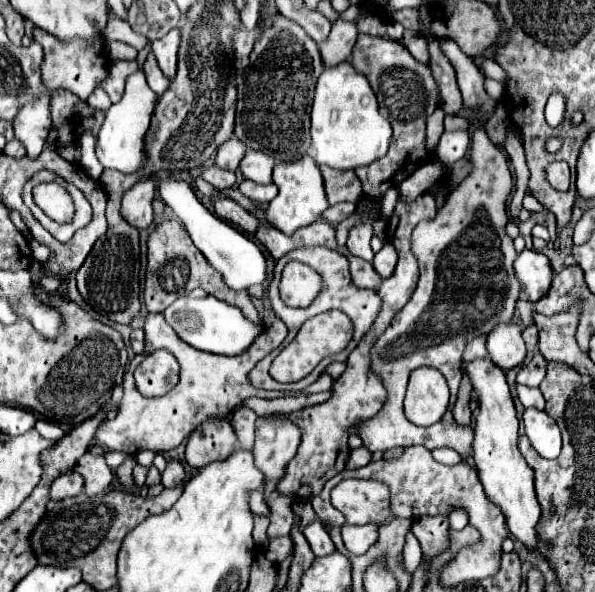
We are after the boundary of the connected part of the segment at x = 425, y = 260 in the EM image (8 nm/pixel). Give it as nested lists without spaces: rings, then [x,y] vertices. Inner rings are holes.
[[[475,129],[471,135],[471,149],[469,149],[469,163],[471,163],[471,173],[455,187],[443,205],[443,209],[437,211],[437,215],[431,221],[421,221],[415,231],[413,231],[413,253],[419,261],[421,277],[415,293],[411,295],[409,303],[393,317],[391,325],[387,331],[377,339],[371,351],[371,361],[373,361],[373,371],[381,375],[385,387],[387,387],[387,401],[379,415],[359,421],[361,427],[361,439],[363,445],[375,453],[375,451],[387,451],[395,447],[409,447],[409,445],[423,445],[425,449],[433,451],[437,447],[451,447],[459,455],[471,455],[471,443],[473,443],[473,429],[471,427],[461,427],[453,419],[453,407],[457,401],[457,391],[461,385],[461,355],[469,339],[475,335],[487,335],[495,325],[507,323],[513,317],[517,295],[521,291],[521,285],[513,273],[513,261],[517,257],[517,251],[513,249],[513,241],[505,235],[505,225],[507,225],[507,211],[505,211],[505,201],[507,195],[513,187],[513,177],[507,165],[507,157],[503,151],[491,143],[487,133],[483,129]],[[417,367],[435,367],[439,369],[451,389],[451,405],[443,419],[431,427],[417,427],[407,421],[403,415],[403,397],[407,389],[407,379],[409,373]]]

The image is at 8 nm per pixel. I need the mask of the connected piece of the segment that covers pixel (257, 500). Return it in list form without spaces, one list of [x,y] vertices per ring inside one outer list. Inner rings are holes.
[[[255,491],[255,493],[251,495],[249,507],[251,507],[251,511],[253,511],[255,515],[263,515],[263,517],[271,517],[271,509],[269,509],[269,505],[265,503],[265,499],[263,499],[263,493],[261,493],[261,491]]]

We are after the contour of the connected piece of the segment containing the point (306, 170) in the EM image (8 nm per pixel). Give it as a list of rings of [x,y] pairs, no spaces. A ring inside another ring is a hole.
[[[303,155],[301,159],[295,161],[281,161],[273,169],[273,183],[279,187],[277,197],[269,203],[265,211],[265,219],[281,229],[285,235],[291,235],[299,227],[305,227],[321,217],[321,213],[329,207],[325,199],[325,189],[321,181],[321,171],[315,165],[315,161],[309,155]]]

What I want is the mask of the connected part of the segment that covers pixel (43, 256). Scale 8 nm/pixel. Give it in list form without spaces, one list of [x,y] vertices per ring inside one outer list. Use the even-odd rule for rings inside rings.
[[[31,241],[31,251],[33,251],[33,259],[37,259],[37,261],[41,261],[41,263],[47,263],[49,257],[51,257],[49,245],[39,243],[39,241]]]

